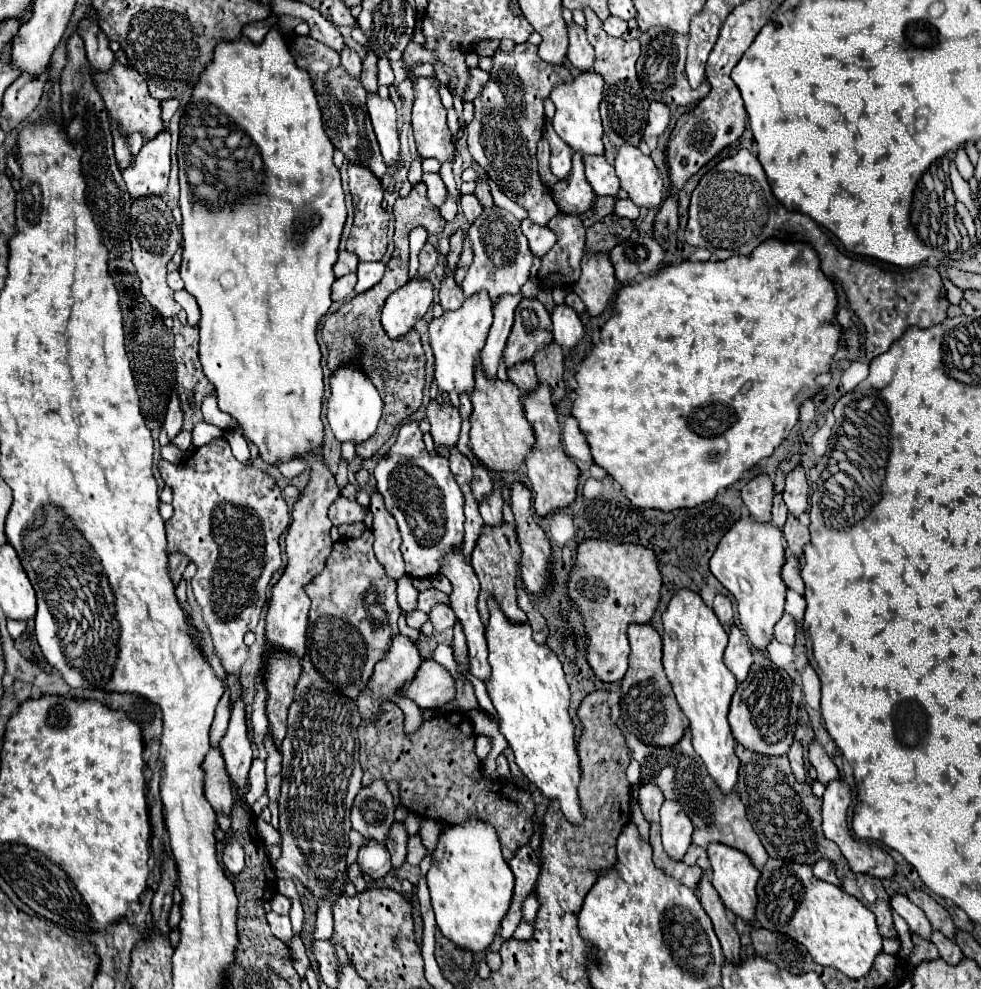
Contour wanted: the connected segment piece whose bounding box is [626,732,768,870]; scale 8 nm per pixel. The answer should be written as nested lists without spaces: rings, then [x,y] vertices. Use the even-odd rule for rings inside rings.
[[[690,732],[684,734],[682,742],[678,742],[678,746],[672,746],[670,750],[646,746],[646,744],[638,742],[638,738],[632,738],[632,736],[628,736],[626,742],[632,752],[632,758],[636,758],[640,762],[640,772],[642,772],[640,784],[656,784],[662,790],[666,800],[678,802],[684,808],[684,812],[690,816],[690,820],[694,824],[692,844],[702,846],[702,848],[708,848],[708,844],[712,844],[712,842],[726,844],[730,848],[744,852],[758,870],[762,870],[766,866],[768,854],[766,854],[758,834],[752,830],[752,824],[746,818],[746,808],[744,808],[742,800],[738,798],[736,792],[734,794],[720,792],[718,784],[706,772],[706,766],[694,752]]]

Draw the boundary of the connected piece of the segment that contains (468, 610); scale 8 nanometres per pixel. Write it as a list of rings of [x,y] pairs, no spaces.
[[[462,548],[454,550],[452,554],[448,554],[448,558],[444,558],[444,566],[442,566],[442,574],[452,582],[452,594],[450,594],[450,606],[456,614],[456,618],[460,620],[466,640],[468,640],[468,650],[470,650],[470,672],[472,676],[476,676],[478,680],[486,682],[490,678],[490,664],[488,664],[488,650],[486,650],[486,636],[484,636],[484,624],[480,622],[478,610],[476,610],[476,602],[478,602],[478,592],[480,592],[480,584],[478,578],[472,570],[472,566],[464,560]]]

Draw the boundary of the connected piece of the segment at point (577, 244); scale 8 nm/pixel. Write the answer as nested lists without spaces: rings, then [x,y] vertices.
[[[558,212],[556,218],[548,222],[548,228],[558,240],[542,258],[538,280],[548,288],[572,286],[580,276],[580,260],[584,256],[586,228],[582,226],[582,218]]]

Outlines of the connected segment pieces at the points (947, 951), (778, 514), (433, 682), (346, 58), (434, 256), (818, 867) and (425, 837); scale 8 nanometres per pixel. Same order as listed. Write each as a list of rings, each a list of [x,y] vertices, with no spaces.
[[[932,932],[932,942],[936,944],[940,956],[942,956],[948,964],[956,966],[956,964],[964,958],[964,956],[962,956],[962,950],[960,950],[952,940],[948,940],[946,936],[942,936],[942,934],[938,934],[938,932]]]
[[[776,494],[774,496],[774,508],[772,508],[772,524],[782,530],[784,524],[786,524],[786,518],[788,518],[788,508],[786,508],[782,496]]]
[[[424,660],[414,682],[406,684],[400,694],[412,698],[422,710],[442,708],[456,700],[456,680],[442,664]]]
[[[344,48],[344,52],[340,56],[342,56],[342,64],[344,64],[346,72],[352,78],[360,78],[360,74],[362,74],[362,58],[352,48]]]
[[[426,242],[426,248],[422,248],[422,254],[420,254],[420,270],[418,270],[418,278],[426,278],[434,266],[438,264],[438,248],[432,246],[430,242]]]
[[[818,860],[814,866],[812,866],[812,872],[816,878],[824,880],[824,882],[830,882],[830,884],[840,884],[840,880],[836,878],[836,868],[830,860]]]
[[[424,820],[422,826],[420,826],[420,836],[422,836],[422,842],[426,846],[428,852],[432,852],[436,848],[436,842],[438,842],[438,836],[440,836],[440,822],[436,820]]]

